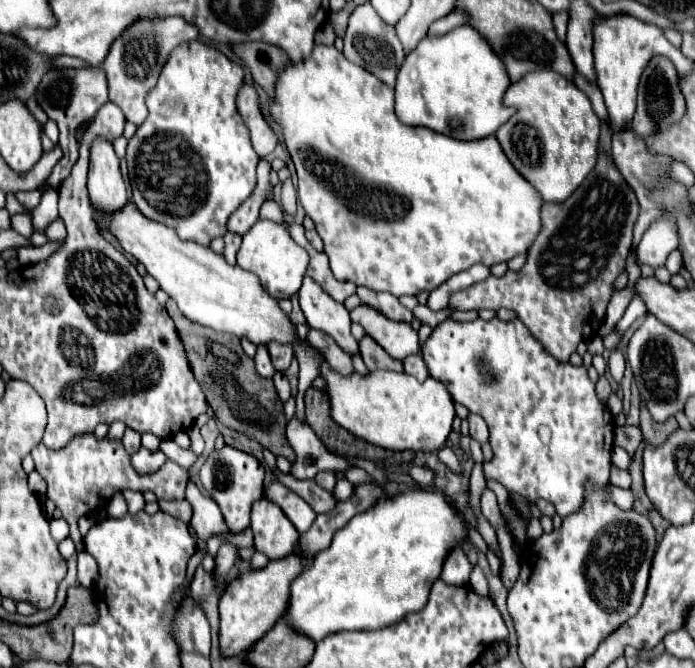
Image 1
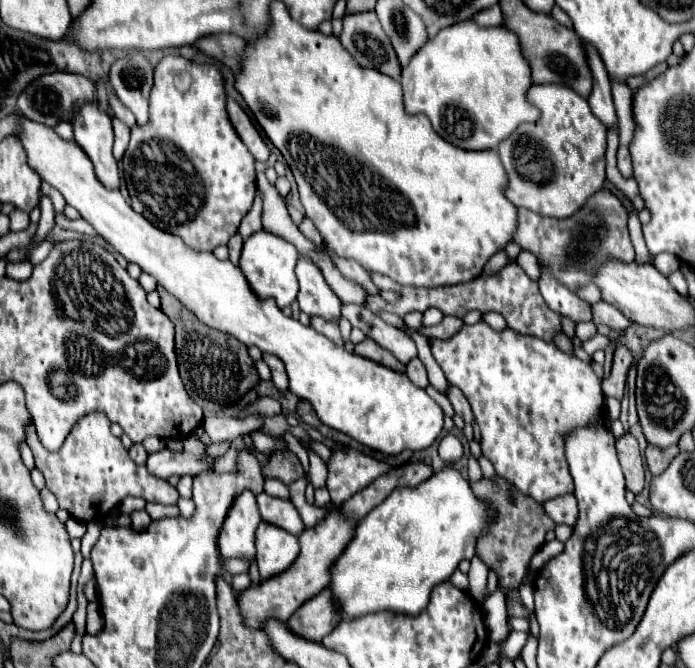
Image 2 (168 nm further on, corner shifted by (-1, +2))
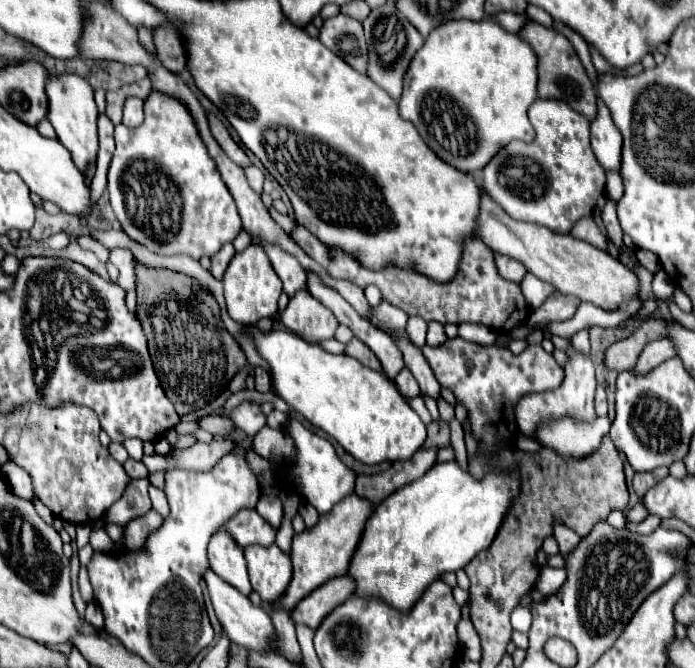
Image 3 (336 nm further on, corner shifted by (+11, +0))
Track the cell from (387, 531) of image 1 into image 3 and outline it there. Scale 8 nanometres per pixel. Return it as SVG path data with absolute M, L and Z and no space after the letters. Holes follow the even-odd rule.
M456 462L434 464L420 482L396 490L396 494L390 494L384 502L374 506L348 568L348 576L356 586L354 596L378 598L400 612L408 612L434 580L444 572L464 568L480 550L486 550L492 544L506 508L512 504L518 490L518 474L486 474L486 478L478 482L468 472L460 470Z

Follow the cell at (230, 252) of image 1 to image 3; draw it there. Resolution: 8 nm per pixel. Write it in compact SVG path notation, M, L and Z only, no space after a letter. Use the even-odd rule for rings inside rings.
M228 242L224 244L214 256L212 256L212 266L210 266L210 274L216 278L216 280L222 280L226 268L228 268L228 262L232 260L234 256L234 246Z

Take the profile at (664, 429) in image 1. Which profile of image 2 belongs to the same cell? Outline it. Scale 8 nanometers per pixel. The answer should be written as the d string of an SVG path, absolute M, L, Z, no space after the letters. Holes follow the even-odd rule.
M648 446L646 448L646 462L648 462L648 470L652 476L664 472L664 468L668 468L668 464L676 458L678 454L678 446L670 446L666 450L660 450L660 448L654 448L654 446Z

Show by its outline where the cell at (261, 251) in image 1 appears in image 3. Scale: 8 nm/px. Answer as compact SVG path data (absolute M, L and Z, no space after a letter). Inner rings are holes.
M250 244L244 252L234 254L224 278L224 296L228 304L228 314L232 316L234 322L242 326L256 324L264 316L274 316L278 312L278 298L282 294L280 278L272 270L272 262L268 262L268 254L264 252L262 246Z

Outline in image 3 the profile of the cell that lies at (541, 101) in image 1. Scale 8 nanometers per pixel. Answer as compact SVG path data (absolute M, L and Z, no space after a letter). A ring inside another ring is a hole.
M542 98L532 102L532 106L528 108L528 116L536 130L536 138L532 142L512 140L502 150L498 150L498 154L482 168L482 190L512 218L534 222L560 234L568 234L576 220L588 214L598 216L606 202L606 174L590 146L590 122L588 118L572 110L566 102Z

